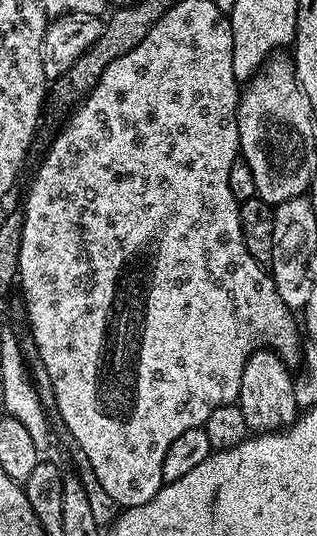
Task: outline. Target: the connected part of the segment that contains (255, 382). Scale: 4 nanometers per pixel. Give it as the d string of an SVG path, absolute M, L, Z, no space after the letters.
M259 349L245 361L243 384L239 388L236 405L241 407L247 428L254 435L284 430L296 420L299 413L299 386L293 383L293 373L274 350Z

